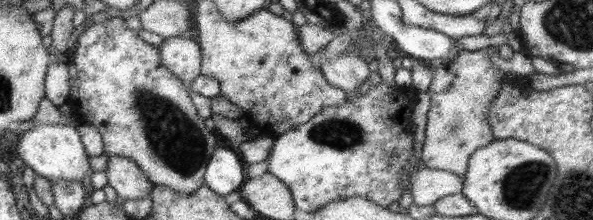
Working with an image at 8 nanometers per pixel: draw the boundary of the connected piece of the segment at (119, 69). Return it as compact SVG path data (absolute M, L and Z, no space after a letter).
M111 17L110 20L107 20L106 24L91 24L88 26L78 35L75 47L74 52L66 56L69 92L65 103L74 111L77 123L92 126L101 135L103 153L106 156L127 157L133 162L136 162L140 171L142 171L146 179L154 186L163 185L177 191L179 194L189 194L197 187L202 186L206 163L208 163L210 155L215 150L218 142L214 134L212 134L213 130L205 128L204 120L196 113L194 105L190 101L189 91L186 89L185 83L180 81L162 65L158 48L148 45L143 39L140 39L134 30L126 27L124 19L118 17Z

